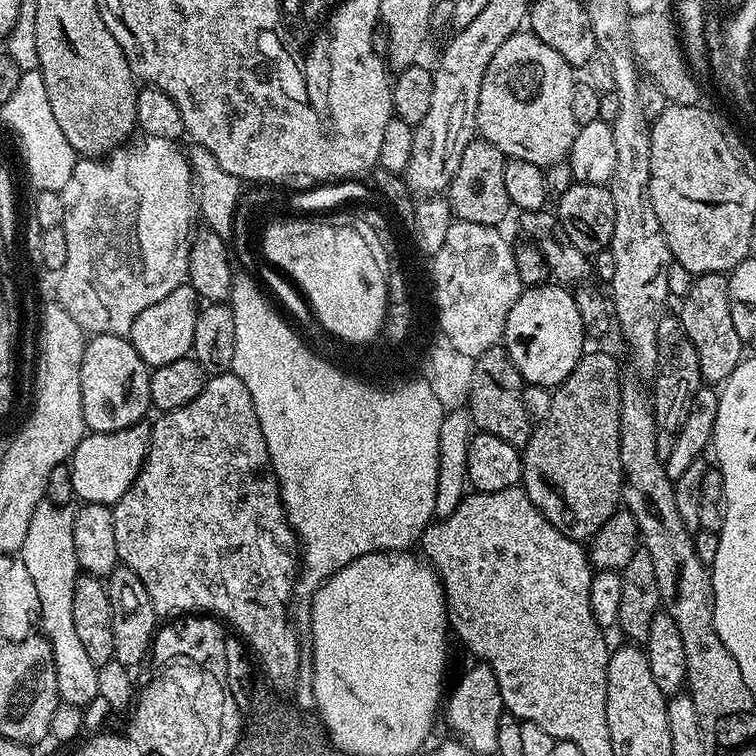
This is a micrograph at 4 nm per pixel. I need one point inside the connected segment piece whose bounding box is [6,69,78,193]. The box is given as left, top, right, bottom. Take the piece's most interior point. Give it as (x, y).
(49, 159)

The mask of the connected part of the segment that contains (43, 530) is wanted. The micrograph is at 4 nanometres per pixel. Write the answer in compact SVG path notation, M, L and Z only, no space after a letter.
M51 500L40 503L18 553L38 593L40 620L46 616L73 616L74 586L80 575L74 551L74 516L75 509L72 506L54 504Z

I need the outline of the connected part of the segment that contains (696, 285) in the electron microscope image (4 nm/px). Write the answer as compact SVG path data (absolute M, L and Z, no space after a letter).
M722 272L699 273L690 286L690 294L686 294L679 304L678 319L698 354L701 377L709 385L723 385L746 352L746 345L738 338L738 330L734 330L734 318L730 318L728 276Z

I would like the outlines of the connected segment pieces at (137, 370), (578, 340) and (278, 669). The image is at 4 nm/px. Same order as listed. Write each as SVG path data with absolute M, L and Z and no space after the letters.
M93 335L85 343L82 354L82 414L84 426L88 432L113 432L126 430L126 426L134 426L145 419L144 416L152 408L150 398L150 368L144 364L128 338L123 336Z
M555 282L525 287L514 306L510 306L502 347L525 385L537 384L555 389L574 370L586 351L586 337L575 295Z
M224 372L220 376L211 377L205 383L202 394L194 398L194 402L173 412L163 413L159 419L160 421L152 424L150 450L138 478L130 486L130 490L126 490L126 494L122 494L120 501L112 508L114 542L118 542L119 563L125 568L134 570L134 574L142 578L142 586L146 586L150 594L150 602L157 617L175 618L185 614L215 614L243 637L251 651L252 648L256 651L255 659L259 664L267 666L276 680L285 683L291 680L292 673L302 660L300 644L296 641L295 634L292 633L294 624L290 619L290 601L298 575L298 537L293 532L288 517L284 515L284 504L280 501L280 483L277 482L276 473L272 471L268 462L266 438L262 434L262 426L258 422L258 414L250 398L250 390L246 390L246 386L237 376L232 375L231 372Z

